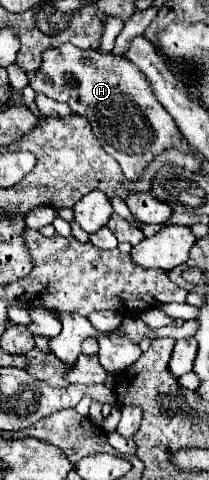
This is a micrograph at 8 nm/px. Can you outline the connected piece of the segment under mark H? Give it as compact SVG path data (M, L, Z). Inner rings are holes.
M61 44L57 48L49 48L43 52L41 68L35 72L35 78L29 82L29 86L37 94L45 94L53 100L69 104L75 114L87 118L89 124L93 126L93 134L99 140L101 148L119 162L127 180L139 180L143 170L147 168L147 164L163 150L167 150L167 148L187 150L187 142L181 136L181 132L177 130L175 120L159 104L159 100L155 98L151 86L147 84L145 76L139 72L139 68L123 56L117 56L113 52L101 52L99 48L83 50L73 44Z

